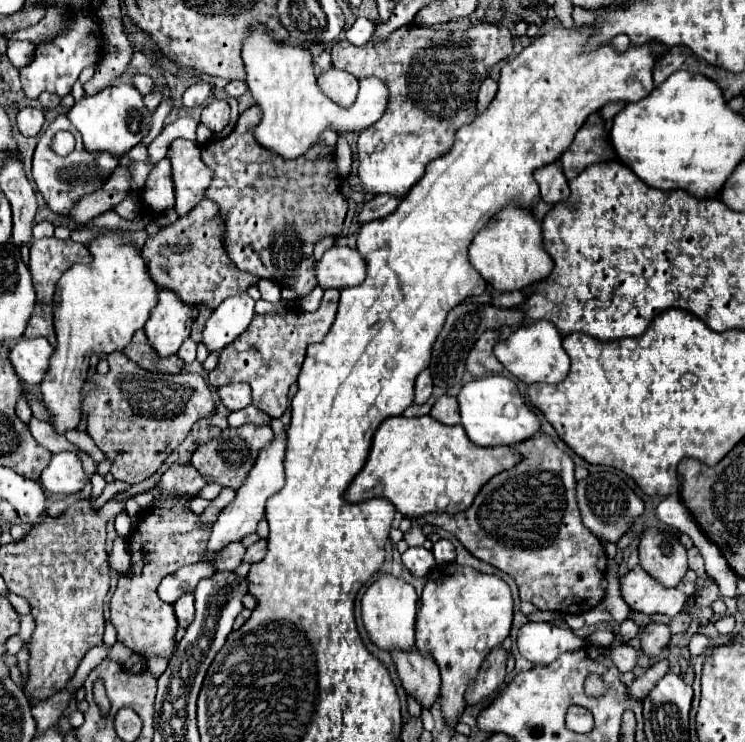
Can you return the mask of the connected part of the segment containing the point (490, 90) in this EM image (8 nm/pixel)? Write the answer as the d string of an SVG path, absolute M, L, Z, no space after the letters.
M487 77L485 81L483 81L483 85L481 85L481 89L479 89L479 97L477 97L477 111L479 113L483 113L487 107L489 107L489 103L493 101L493 97L497 95L497 83L491 79L491 77Z

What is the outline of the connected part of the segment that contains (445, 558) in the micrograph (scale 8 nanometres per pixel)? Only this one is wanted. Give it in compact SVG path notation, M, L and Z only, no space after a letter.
M439 539L433 545L433 555L435 555L437 563L453 563L455 561L455 547L447 539Z

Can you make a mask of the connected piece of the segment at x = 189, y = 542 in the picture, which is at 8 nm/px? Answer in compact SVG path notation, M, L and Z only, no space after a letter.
M171 465L169 471L161 477L161 487L165 489L177 489L187 493L185 497L167 499L159 503L155 509L149 509L139 523L133 529L133 535L129 535L129 553L131 553L131 575L123 573L119 577L119 587L111 599L111 623L117 629L117 641L133 649L135 653L143 655L145 659L151 655L161 655L165 659L171 657L175 651L175 631L177 621L173 607L159 601L155 589L163 577L173 573L175 569L183 565L197 563L209 541L209 527L199 527L199 515L191 513L183 505L193 499L193 493L197 493L203 483L203 477L191 467L191 465Z

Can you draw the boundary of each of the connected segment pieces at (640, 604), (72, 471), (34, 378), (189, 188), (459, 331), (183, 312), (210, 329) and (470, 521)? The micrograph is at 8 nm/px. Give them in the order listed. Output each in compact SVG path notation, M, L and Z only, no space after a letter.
M635 565L625 577L619 579L619 589L623 601L631 611L647 615L663 613L673 617L681 613L691 601L691 597L681 593L679 589L667 589L655 583L655 579L649 577L641 565Z
M61 451L51 457L51 463L41 473L41 485L59 495L71 495L85 487L89 481L81 457L75 451Z
M21 337L11 347L11 363L15 367L15 373L21 377L21 381L29 385L41 385L49 369L51 355L53 355L53 347L43 337L37 339Z
M175 139L167 151L167 159L171 161L171 179L175 185L175 211L177 215L185 215L205 197L213 171L201 161L201 147L195 141Z
M461 303L453 307L433 345L431 363L429 363L433 385L439 389L449 389L453 385L459 385L465 375L465 359L469 355L469 349L475 345L479 335L489 329L499 329L503 325L519 327L521 323L523 323L523 311L517 309L499 309L493 305L477 305L477 303Z
M159 291L159 303L151 309L151 317L145 323L145 333L161 357L177 353L181 341L189 337L193 311L195 307L185 305L175 291Z
M247 293L225 299L205 323L203 345L209 351L221 351L249 327L253 317L255 301Z
M539 433L533 439L527 439L517 445L517 453L521 453L521 463L517 463L513 469L501 471L499 475L491 477L481 491L477 493L473 505L467 511L447 515L447 513L431 513L423 515L413 521L411 529L405 533L405 541L409 547L421 545L421 527L425 523L433 523L455 535L461 545L479 561L485 561L505 573L509 573L517 587L521 601L533 603L539 611L561 611L561 613L575 613L581 615L601 603L605 597L605 589L601 587L601 581L607 571L607 555L601 547L601 541L583 527L577 497L575 497L575 465L567 453L563 453L555 441Z

